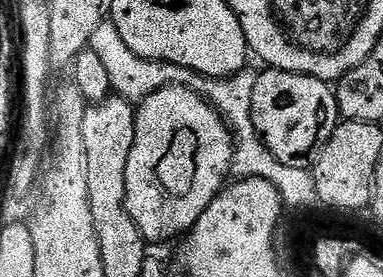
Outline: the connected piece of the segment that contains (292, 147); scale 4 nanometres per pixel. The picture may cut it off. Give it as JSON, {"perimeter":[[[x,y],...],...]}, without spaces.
{"perimeter":[[[262,71],[255,82],[251,110],[267,150],[288,168],[312,169],[339,123],[336,91],[326,81],[294,72]]]}

